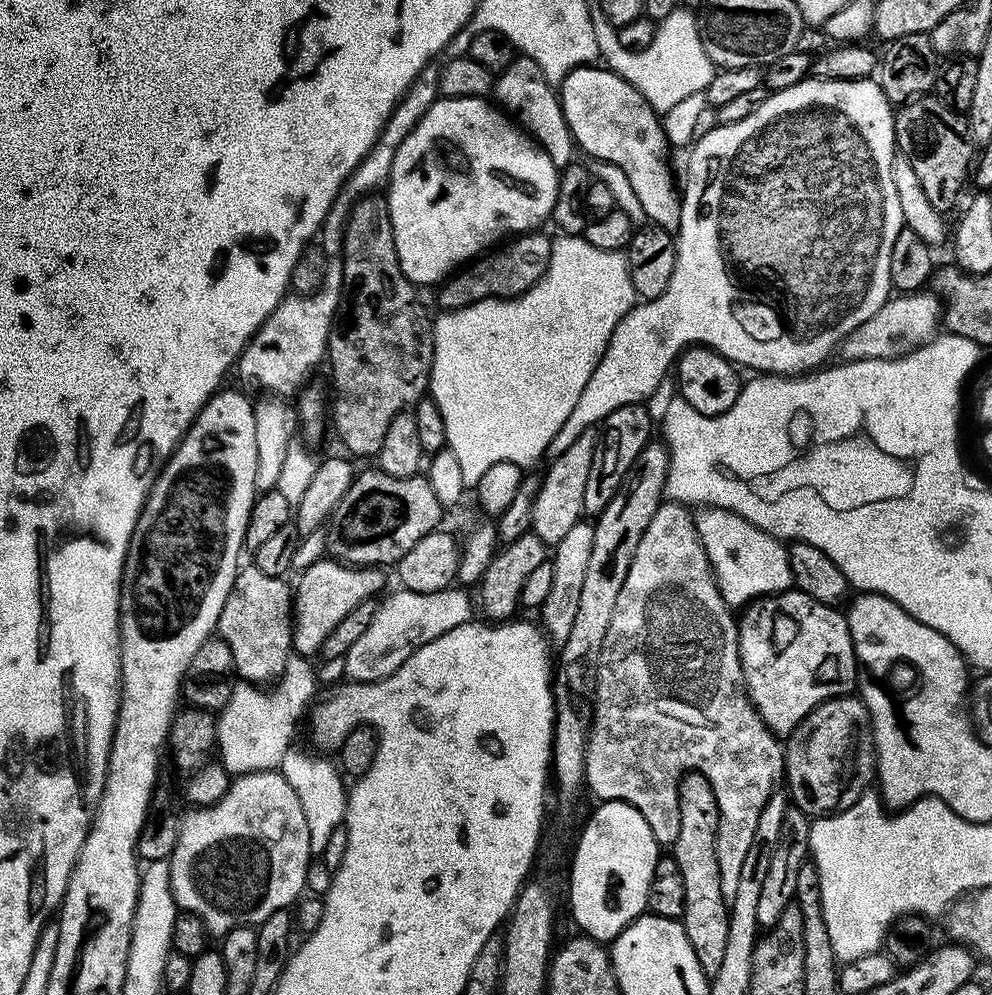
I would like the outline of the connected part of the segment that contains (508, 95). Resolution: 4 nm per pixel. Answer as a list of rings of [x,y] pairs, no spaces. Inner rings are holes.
[[[523,54],[517,55],[512,64],[495,77],[495,96],[495,103],[539,144],[557,169],[563,170],[566,165],[573,163],[575,156],[572,155],[577,155],[578,152],[576,141],[568,129],[560,97],[554,91],[553,85],[549,84],[546,74],[542,74],[538,62]]]

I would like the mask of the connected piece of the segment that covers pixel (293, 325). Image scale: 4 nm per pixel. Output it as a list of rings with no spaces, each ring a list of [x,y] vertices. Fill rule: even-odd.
[[[435,63],[426,65],[416,75],[402,94],[400,101],[394,106],[390,118],[386,118],[366,158],[362,158],[362,162],[358,162],[358,166],[354,166],[354,170],[346,178],[340,193],[336,195],[335,202],[326,214],[324,227],[318,233],[318,243],[324,249],[324,255],[328,257],[322,286],[309,296],[285,295],[278,307],[268,315],[266,322],[262,322],[262,326],[244,347],[238,361],[238,368],[248,372],[244,376],[246,383],[253,384],[256,388],[264,388],[260,390],[273,396],[292,398],[309,383],[308,375],[322,364],[328,351],[328,335],[342,303],[344,262],[340,255],[344,250],[344,226],[348,223],[352,206],[362,197],[375,193],[387,185],[388,177],[392,175],[394,154],[398,154],[398,146],[402,146],[410,130],[418,126],[426,110],[430,110],[432,103],[440,96],[439,77],[440,70]]]

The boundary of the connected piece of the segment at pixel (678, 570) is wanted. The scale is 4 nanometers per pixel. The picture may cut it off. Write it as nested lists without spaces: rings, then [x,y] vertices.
[[[675,502],[661,503],[660,509],[654,514],[654,518],[650,518],[650,526],[646,526],[646,534],[642,534],[642,542],[638,542],[638,550],[634,550],[634,558],[630,562],[630,570],[626,574],[626,582],[622,582],[622,591],[618,594],[618,602],[614,605],[614,614],[610,617],[610,630],[606,630],[606,642],[604,643],[604,663],[600,670],[600,682],[596,691],[596,706],[592,714],[592,732],[588,736],[588,753],[586,754],[586,781],[587,791],[593,792],[597,797],[597,801],[621,800],[630,806],[634,806],[634,810],[638,810],[638,814],[642,814],[642,818],[646,818],[646,822],[650,826],[650,830],[654,834],[656,843],[661,846],[671,846],[678,838],[678,786],[681,780],[689,772],[701,772],[710,782],[710,786],[714,786],[714,798],[718,798],[718,810],[720,811],[720,829],[718,830],[718,838],[716,839],[716,853],[718,854],[718,870],[722,878],[722,894],[726,898],[730,898],[734,894],[734,890],[738,886],[738,877],[742,871],[742,858],[746,858],[746,850],[750,850],[750,842],[754,842],[754,829],[758,827],[758,814],[762,814],[762,806],[766,806],[766,802],[772,797],[773,792],[777,791],[778,785],[781,783],[784,771],[784,755],[785,749],[782,747],[781,741],[768,727],[764,725],[764,719],[756,713],[756,708],[752,704],[752,699],[748,696],[748,688],[744,684],[744,670],[740,661],[740,634],[738,631],[738,620],[734,615],[733,609],[729,608],[727,602],[722,598],[720,587],[716,585],[716,576],[712,573],[710,562],[706,558],[706,550],[702,546],[702,542],[698,538],[698,530],[693,513],[689,511],[685,505]]]

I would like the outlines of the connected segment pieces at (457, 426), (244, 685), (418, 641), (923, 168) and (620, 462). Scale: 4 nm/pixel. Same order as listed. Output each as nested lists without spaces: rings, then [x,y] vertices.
[[[559,238],[551,241],[552,253],[548,255],[548,269],[542,279],[523,296],[511,298],[489,298],[468,304],[464,308],[453,308],[441,311],[440,317],[432,320],[432,378],[430,381],[430,398],[438,406],[442,414],[442,422],[446,430],[447,451],[458,458],[458,467],[462,469],[462,482],[465,486],[475,486],[482,478],[486,470],[495,463],[514,463],[521,470],[528,470],[531,464],[536,464],[548,451],[550,438],[562,430],[566,418],[570,418],[570,410],[578,402],[586,382],[590,382],[590,374],[598,366],[602,354],[612,337],[612,331],[618,326],[618,322],[631,312],[637,303],[638,297],[634,286],[630,282],[628,273],[628,257],[623,251],[607,252],[590,246],[583,238]]]
[[[291,655],[285,670],[275,685],[276,691],[268,694],[262,692],[261,687],[248,681],[237,681],[230,700],[219,711],[216,721],[216,738],[218,758],[230,776],[244,775],[250,772],[273,771],[277,769],[285,754],[290,751],[296,724],[302,716],[307,715],[311,702],[315,699],[314,694],[318,686],[318,678],[312,663],[307,657]]]
[[[449,586],[436,593],[397,591],[376,604],[376,612],[370,624],[343,656],[342,665],[349,681],[385,680],[388,676],[393,676],[404,665],[406,658],[410,658],[410,654],[434,642],[434,638],[473,619],[474,600],[464,593],[467,591],[463,587]]]
[[[932,94],[912,99],[895,113],[895,117],[896,147],[899,155],[905,156],[910,166],[914,166],[914,174],[918,174],[918,183],[921,184],[926,199],[933,204],[934,210],[945,214],[951,213],[951,208],[955,206],[956,199],[964,188],[964,179],[969,179],[974,168],[974,145],[972,136],[968,133],[967,119]]]
[[[643,403],[618,406],[603,420],[604,433],[599,433],[594,450],[594,462],[590,466],[590,474],[586,478],[586,490],[582,493],[583,515],[595,518],[610,506],[614,494],[618,494],[618,486],[626,478],[630,466],[634,466],[634,458],[642,454],[642,450],[653,439],[652,416],[644,409]]]

